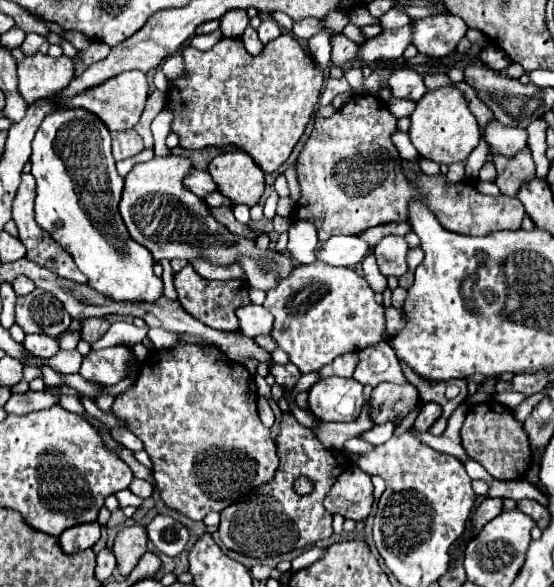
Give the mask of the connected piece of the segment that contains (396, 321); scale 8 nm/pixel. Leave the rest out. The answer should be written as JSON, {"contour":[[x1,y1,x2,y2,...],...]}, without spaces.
{"contour":[[385,306,385,318,387,318,387,334,389,336,395,336,405,326,403,310,397,310,393,306]]}

